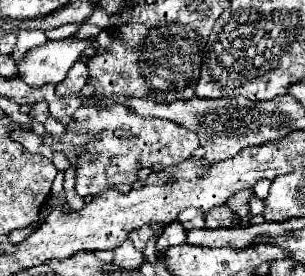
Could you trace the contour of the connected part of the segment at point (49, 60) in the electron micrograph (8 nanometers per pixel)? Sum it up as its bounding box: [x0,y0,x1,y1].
[16,37,90,87]

